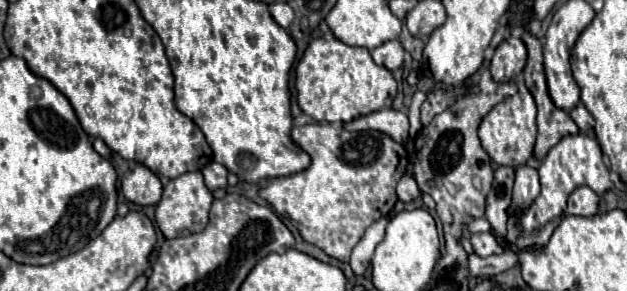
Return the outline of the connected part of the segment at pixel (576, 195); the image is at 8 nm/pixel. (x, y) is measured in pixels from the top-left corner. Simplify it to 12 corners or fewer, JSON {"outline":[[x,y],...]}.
{"outline":[[581,186],[569,196],[565,212],[593,216],[599,210],[599,196]]}

